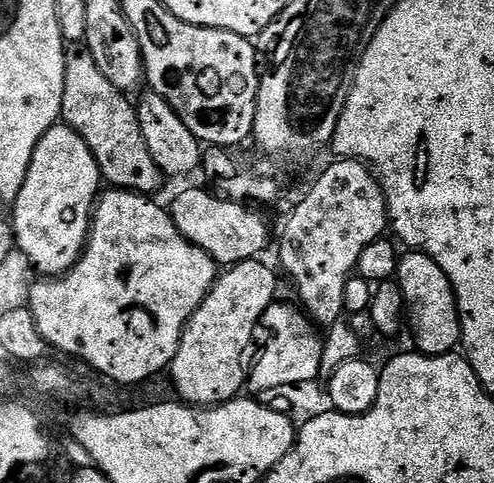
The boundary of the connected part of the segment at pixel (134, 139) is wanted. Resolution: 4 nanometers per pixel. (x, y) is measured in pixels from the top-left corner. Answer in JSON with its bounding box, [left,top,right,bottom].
[61,44,164,196]

